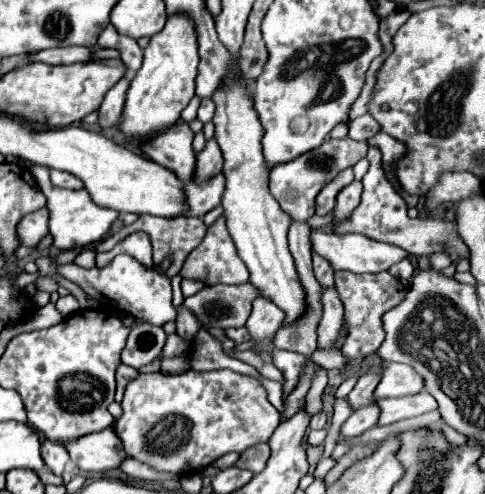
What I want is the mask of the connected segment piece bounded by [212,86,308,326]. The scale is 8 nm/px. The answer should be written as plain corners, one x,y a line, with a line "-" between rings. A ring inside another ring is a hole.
224,86
212,98
216,104
214,126
216,142
224,156
226,170
226,196
222,198
224,218
228,232
236,244
236,252
250,272
250,284
260,292
260,296
272,300
286,318
282,326
288,326
308,312
308,294
296,274
294,258
288,250
286,232
290,226
288,214
284,214
278,202
268,190
268,170
264,168
262,156
262,126
258,114
252,108
252,96
244,86

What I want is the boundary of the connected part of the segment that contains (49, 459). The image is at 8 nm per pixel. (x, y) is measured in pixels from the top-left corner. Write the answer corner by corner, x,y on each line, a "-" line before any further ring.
46,440
42,444
42,460
46,464
46,468
56,474
56,476
62,476
64,472
64,466
68,462
68,452
64,450
64,446
60,446
58,442
50,442

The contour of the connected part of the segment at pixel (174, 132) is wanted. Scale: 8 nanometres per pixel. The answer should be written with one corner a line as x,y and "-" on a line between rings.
176,122
142,144
144,154
160,166
172,170
180,180
190,182
196,172
196,154
192,148
194,132
186,122

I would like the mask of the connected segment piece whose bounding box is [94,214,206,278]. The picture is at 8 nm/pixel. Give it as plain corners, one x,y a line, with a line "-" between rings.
144,214
144,216
140,216
134,224
130,224
130,226
122,226
122,228
120,228
114,236
110,236
108,240
98,242
94,248
96,248
98,252
108,252
108,250
114,248
114,244
122,242
126,236
130,236
130,234
134,234
134,232
146,232
146,234
150,236
154,266
160,266
162,260
164,260
168,254
174,258
172,266
164,270
164,272
168,274
168,278
174,278
176,274
180,274
180,270
182,270
182,266
184,266
188,254
190,254
190,252
192,252
202,240
204,240
206,226
204,226
204,222
202,222
200,218
192,218
192,216
186,216
186,218
184,218
184,216
176,216
176,218
156,218
156,216
148,216
148,214

